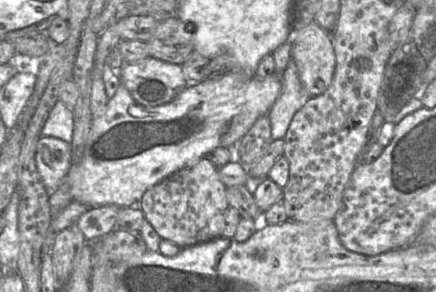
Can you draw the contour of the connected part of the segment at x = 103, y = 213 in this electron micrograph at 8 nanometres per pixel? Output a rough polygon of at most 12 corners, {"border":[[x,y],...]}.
{"border":[[122,207],[89,208],[76,222],[89,243],[116,228]]}

